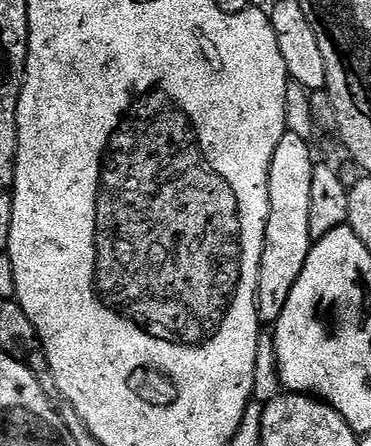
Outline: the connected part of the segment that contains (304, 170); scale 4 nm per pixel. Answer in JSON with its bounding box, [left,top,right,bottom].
[256,132,314,327]

